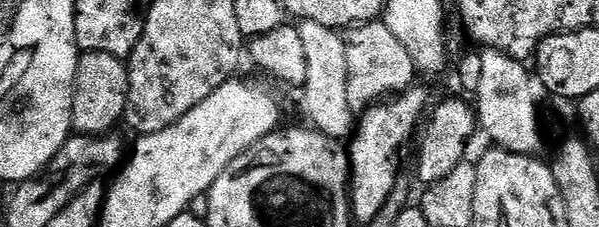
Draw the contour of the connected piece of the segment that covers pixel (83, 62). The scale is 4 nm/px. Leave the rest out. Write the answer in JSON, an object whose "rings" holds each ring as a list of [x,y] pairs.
{"rings":[[[81,52],[77,61],[77,85],[73,87],[73,132],[103,136],[114,131],[129,106],[129,70],[120,56],[102,52]]]}

